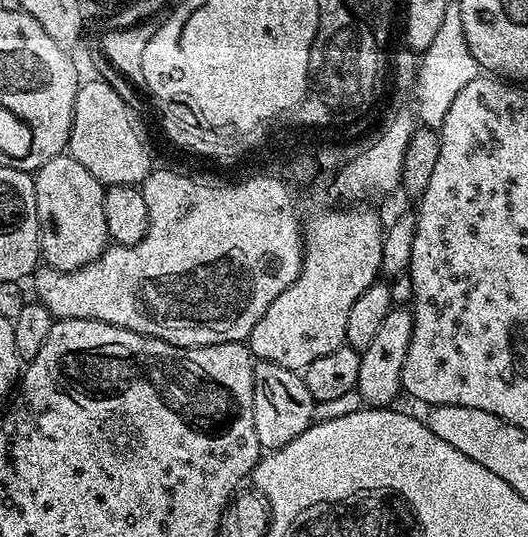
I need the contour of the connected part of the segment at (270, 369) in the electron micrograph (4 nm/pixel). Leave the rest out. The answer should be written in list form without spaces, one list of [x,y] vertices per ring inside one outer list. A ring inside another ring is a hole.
[[[265,360],[253,363],[254,370],[254,430],[258,434],[261,449],[275,450],[294,442],[314,423],[314,401],[306,390],[303,375],[286,366],[278,366]]]

